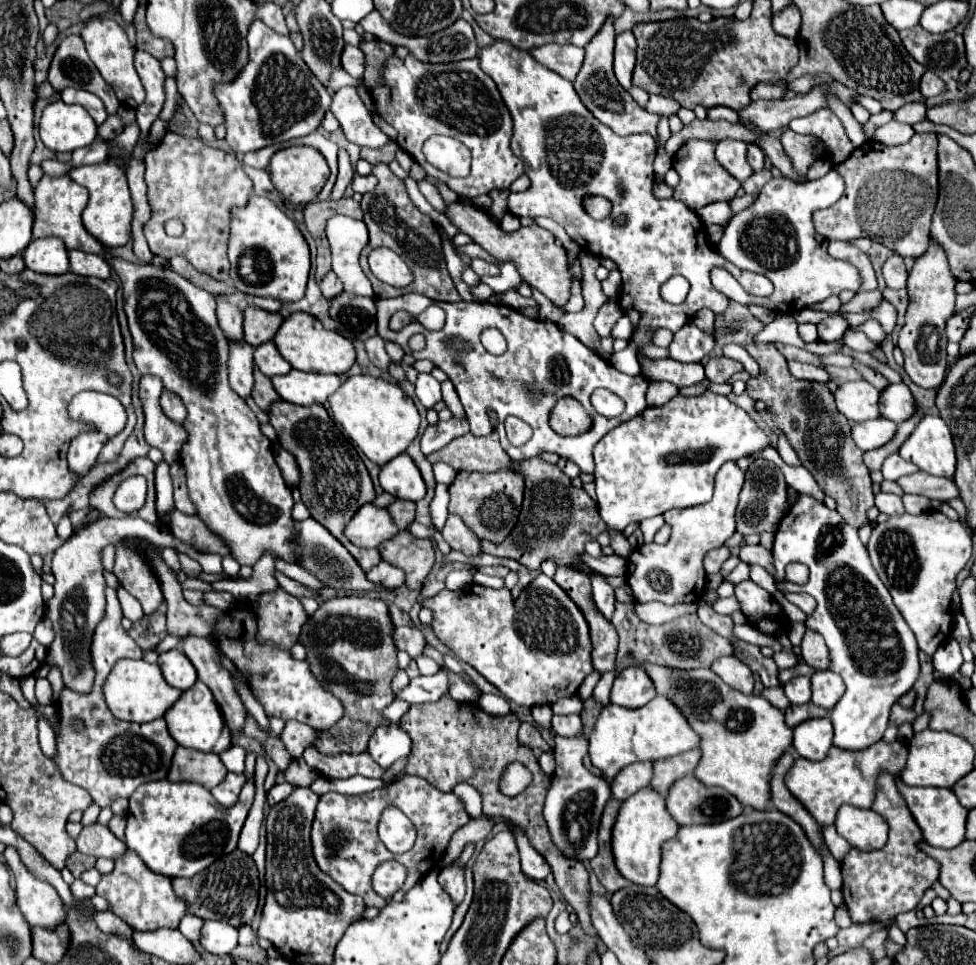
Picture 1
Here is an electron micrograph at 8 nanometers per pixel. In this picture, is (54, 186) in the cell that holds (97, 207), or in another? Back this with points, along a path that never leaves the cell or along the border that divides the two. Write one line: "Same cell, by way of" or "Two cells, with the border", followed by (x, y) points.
Two cells, with the border (69, 174), (78, 185), (82, 185), (82, 187), (88, 190), (89, 199), (82, 213), (82, 221), (86, 231), (105, 248)

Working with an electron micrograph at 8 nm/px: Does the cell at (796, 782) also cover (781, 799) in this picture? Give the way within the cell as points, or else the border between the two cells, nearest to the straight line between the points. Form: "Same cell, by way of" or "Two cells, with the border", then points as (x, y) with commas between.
Two cells, with the border (796, 756), (792, 767), (790, 767), (789, 772), (785, 776), (785, 784), (790, 793), (801, 802), (804, 809), (817, 822), (819, 834), (822, 835)

